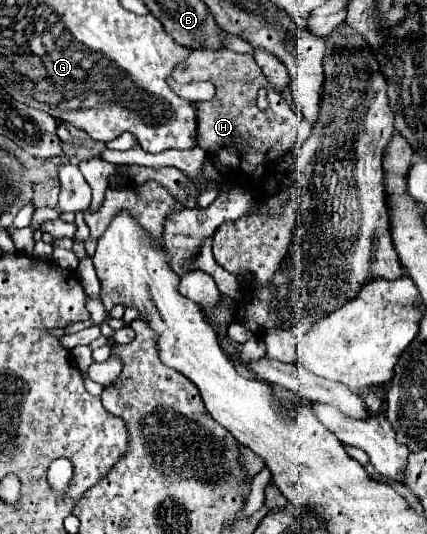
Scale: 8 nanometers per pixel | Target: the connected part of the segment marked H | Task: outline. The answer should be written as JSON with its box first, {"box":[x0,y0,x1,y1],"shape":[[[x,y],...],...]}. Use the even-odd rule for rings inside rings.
{"box":[173,47,301,183],"shape":[[[199,47],[195,49],[183,65],[175,67],[173,79],[177,83],[195,83],[195,81],[211,81],[217,87],[217,93],[211,101],[199,101],[199,135],[197,143],[203,147],[211,157],[215,155],[231,173],[233,181],[239,179],[251,179],[253,183],[261,183],[265,180],[264,171],[273,167],[271,161],[275,161],[279,155],[283,155],[287,149],[293,147],[297,135],[295,127],[301,121],[301,115],[295,113],[287,101],[283,99],[283,93],[275,91],[255,59],[251,55],[235,53],[231,49],[209,49]],[[259,87],[267,89],[269,107],[261,111],[257,107],[257,91]]]}

